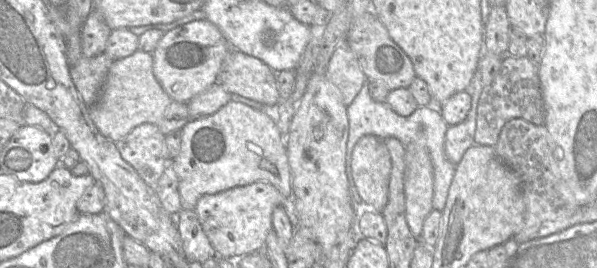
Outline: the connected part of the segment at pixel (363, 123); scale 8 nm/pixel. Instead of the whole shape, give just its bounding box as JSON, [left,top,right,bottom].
[345,82,456,211]

